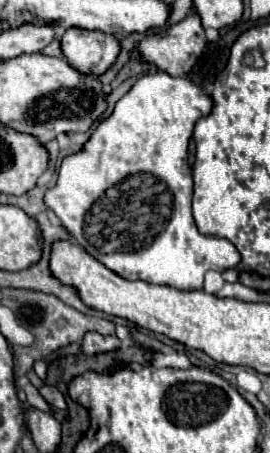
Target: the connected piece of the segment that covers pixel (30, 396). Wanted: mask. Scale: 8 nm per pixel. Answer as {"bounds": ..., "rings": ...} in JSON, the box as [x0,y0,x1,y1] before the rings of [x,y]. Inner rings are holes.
{"bounds":[23,383,49,413],"rings":[[[31,383],[23,385],[23,393],[25,393],[25,401],[29,405],[33,405],[35,409],[41,409],[41,411],[47,411],[49,413],[49,403],[39,395],[39,391]]]}

